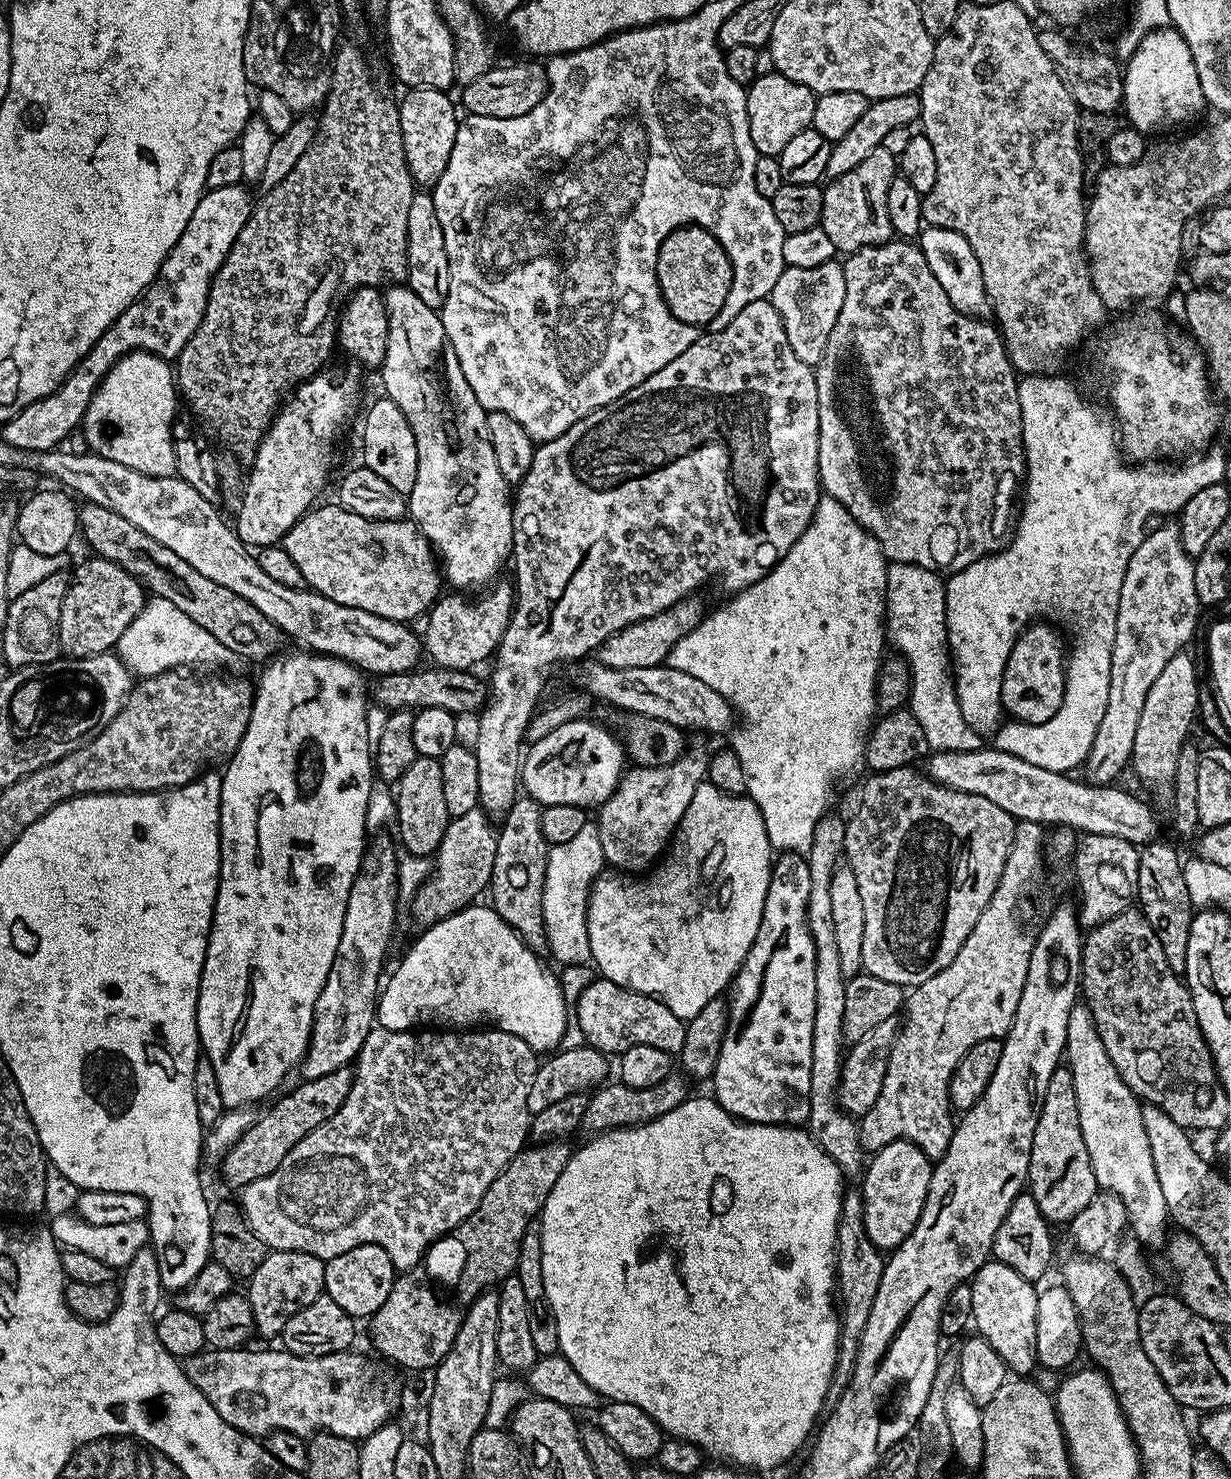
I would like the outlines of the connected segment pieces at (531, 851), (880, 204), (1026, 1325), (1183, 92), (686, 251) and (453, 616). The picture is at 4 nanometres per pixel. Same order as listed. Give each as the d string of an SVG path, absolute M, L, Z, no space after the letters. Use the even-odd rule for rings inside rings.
M527 794L521 795L502 817L501 824L497 831L490 906L522 937L527 948L537 954L547 953L548 939L542 914L542 894L550 845L542 834L542 805Z
M881 146L875 148L863 162L858 162L854 170L846 170L846 174L831 177L823 185L822 218L818 227L826 230L837 253L851 254L863 248L889 243L893 239L890 214L886 214L886 198L890 182L894 182L896 175L898 158Z
M995 1258L989 1259L987 1264L983 1264L972 1277L970 1283L974 1294L972 1324L975 1331L982 1338L986 1338L986 1342L990 1342L990 1346L994 1346L994 1350L998 1350L998 1354L1004 1365L1007 1366L1009 1373L1035 1373L1038 1368L1035 1344L1038 1309L1037 1285L1031 1280L1022 1278L1022 1274L1018 1274L1018 1270L1010 1270L1010 1266L1006 1266L1001 1260Z
M1171 26L1147 32L1132 55L1127 57L1122 71L1122 112L1128 115L1127 123L1139 132L1164 132L1205 111L1202 82L1198 82L1198 70L1194 70L1190 46L1186 46L1186 38L1182 38L1182 34L1178 34Z
M680 222L678 226L670 228L658 242L654 256L654 272L660 272L660 302L674 318L674 322L688 330L694 330L692 322L696 322L704 333L716 332L716 322L724 314L732 292L730 288L734 286L734 256L728 252L726 244L710 226L702 222Z
M497 579L487 590L481 591L477 600L467 600L467 595L452 594L456 596L441 595L436 603L428 609L426 621L428 625L422 631L422 648L432 659L431 663L437 668L452 668L459 672L467 672L475 669L475 664L480 664L484 659L491 657L500 644L502 634L506 634L506 626L512 617L512 606L514 603L514 588L511 583Z

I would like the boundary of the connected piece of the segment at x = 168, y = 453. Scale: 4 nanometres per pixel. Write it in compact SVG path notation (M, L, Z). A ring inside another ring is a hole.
M131 352L126 354L118 362L114 362L114 366L106 374L106 378L102 378L102 382L98 386L98 390L94 394L94 398L90 398L90 406L84 414L84 423L82 425L82 433L84 432L84 440L89 449L95 452L97 456L102 458L110 458L110 462L122 462L122 466L130 466L130 470L138 470L147 476L170 476L175 473L176 463L174 462L174 442L172 441L172 425L177 423L176 416L176 400L178 404L178 389L174 383L174 368L167 360L163 360L160 356L155 356L149 352Z

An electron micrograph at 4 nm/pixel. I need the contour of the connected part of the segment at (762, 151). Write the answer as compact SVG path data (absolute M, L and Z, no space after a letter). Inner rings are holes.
M775 70L768 76L757 76L751 84L747 85L746 91L750 138L754 142L757 153L761 156L779 157L780 152L786 150L786 142L790 142L794 134L810 127L814 118L817 93L790 78L781 76Z

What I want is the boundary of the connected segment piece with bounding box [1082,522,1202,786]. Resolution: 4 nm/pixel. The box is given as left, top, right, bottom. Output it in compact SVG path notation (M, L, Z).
M1160 522L1156 529L1145 535L1134 550L1130 566L1126 566L1126 578L1122 578L1122 594L1118 598L1118 618L1114 630L1114 650L1110 658L1110 698L1106 698L1106 714L1098 722L1098 734L1094 734L1094 746L1090 746L1088 759L1082 765L1082 776L1087 783L1111 785L1123 768L1129 767L1134 750L1134 733L1138 730L1138 717L1146 703L1146 694L1154 686L1154 678L1162 674L1166 662L1185 651L1196 632L1202 605L1198 590L1194 590L1194 560L1186 554L1180 537L1180 525L1176 522Z

